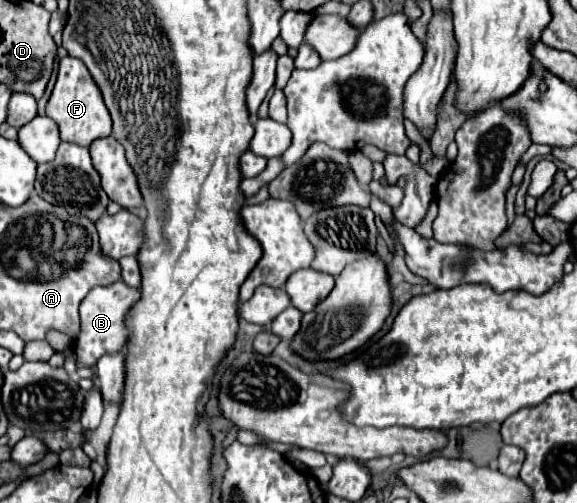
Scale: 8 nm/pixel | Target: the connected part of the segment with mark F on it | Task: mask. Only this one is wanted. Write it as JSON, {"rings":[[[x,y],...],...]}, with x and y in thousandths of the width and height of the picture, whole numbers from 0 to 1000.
{"rings":[[[109,113],[102,121],[99,165],[81,205],[81,229],[102,249],[106,280],[154,292],[165,276],[192,268],[192,233],[189,221],[182,221],[175,185],[168,181],[168,169],[161,165],[161,153],[147,137],[147,129],[130,113]]]}

